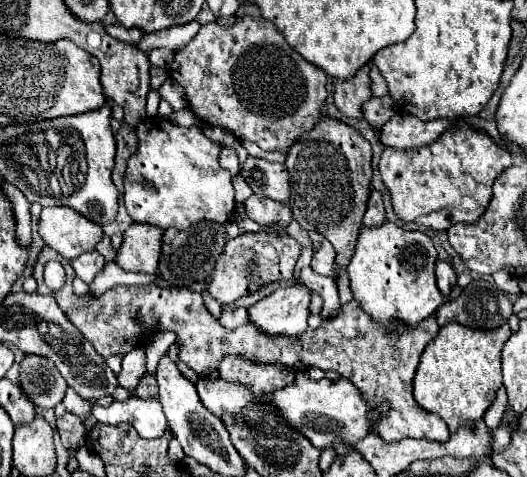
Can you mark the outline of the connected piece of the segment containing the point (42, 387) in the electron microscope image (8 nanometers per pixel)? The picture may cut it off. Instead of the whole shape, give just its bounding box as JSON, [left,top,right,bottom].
[18,356,68,408]

